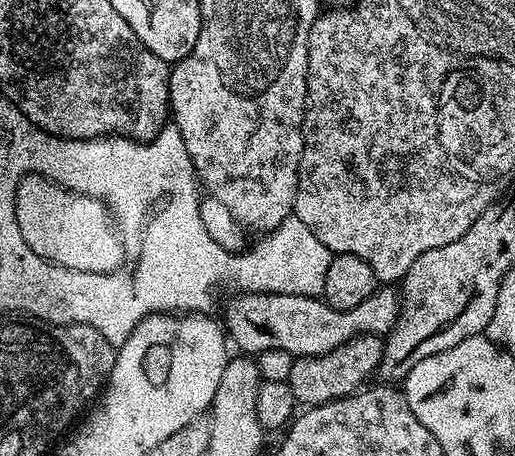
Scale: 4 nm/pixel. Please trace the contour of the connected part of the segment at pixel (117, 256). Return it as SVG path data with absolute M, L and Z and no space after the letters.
M26 174L16 189L16 215L22 240L30 244L37 258L44 258L56 266L65 266L68 270L95 274L112 274L125 265L124 246L120 243L114 219L108 213L108 207L96 198L66 190L50 178L41 178L39 174Z

